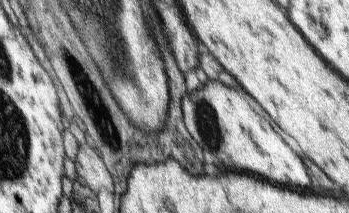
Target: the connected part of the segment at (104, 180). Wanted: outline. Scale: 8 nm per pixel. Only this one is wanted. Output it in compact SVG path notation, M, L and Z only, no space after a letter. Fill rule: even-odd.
M87 143L80 144L74 161L78 177L92 191L96 193L100 193L103 189L110 191L110 193L114 191L112 176L110 176L102 156L96 149L93 149Z

